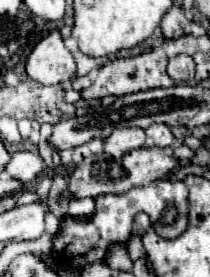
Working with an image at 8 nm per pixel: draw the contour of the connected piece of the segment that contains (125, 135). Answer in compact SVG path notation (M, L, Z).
M124 127L124 129L116 129L112 131L110 137L104 139L104 151L108 155L112 155L114 159L118 159L120 155L124 155L126 151L138 149L144 145L144 131L138 127Z

